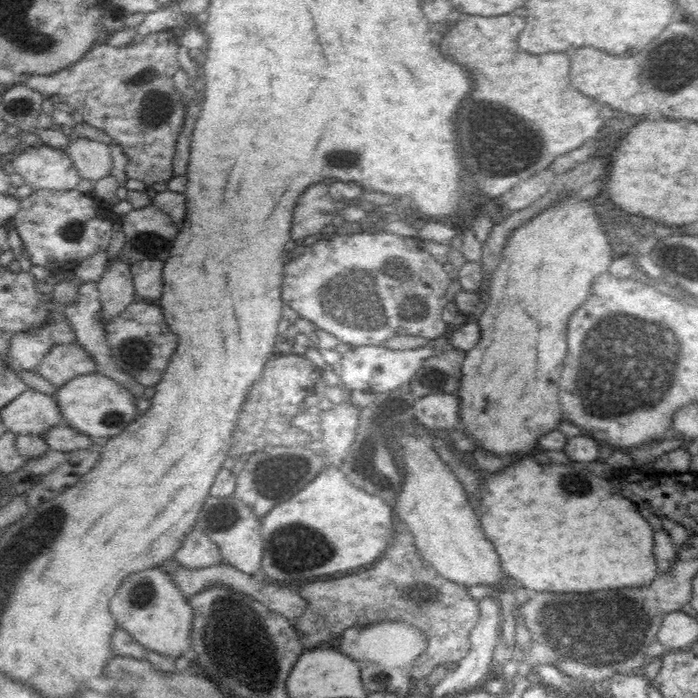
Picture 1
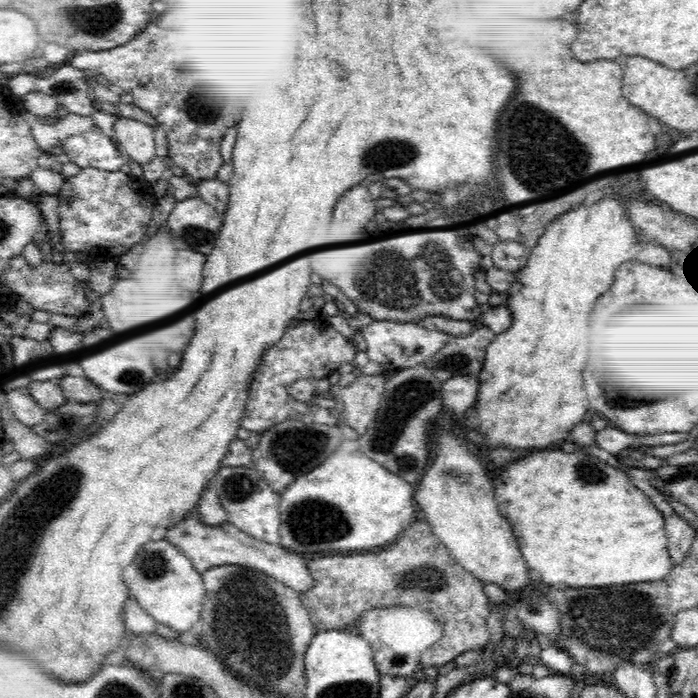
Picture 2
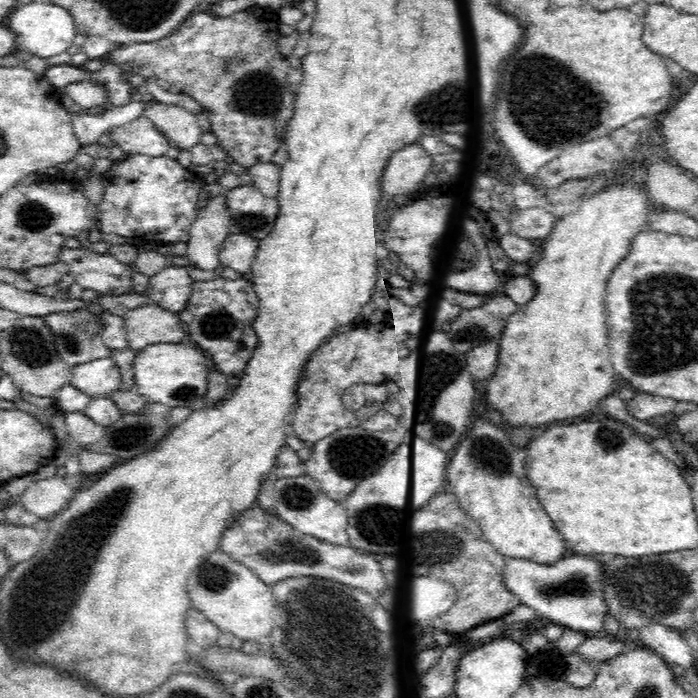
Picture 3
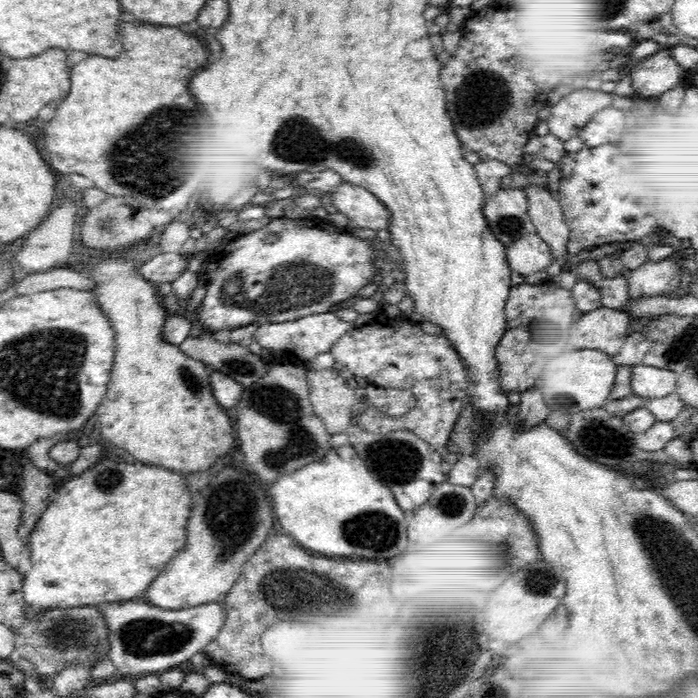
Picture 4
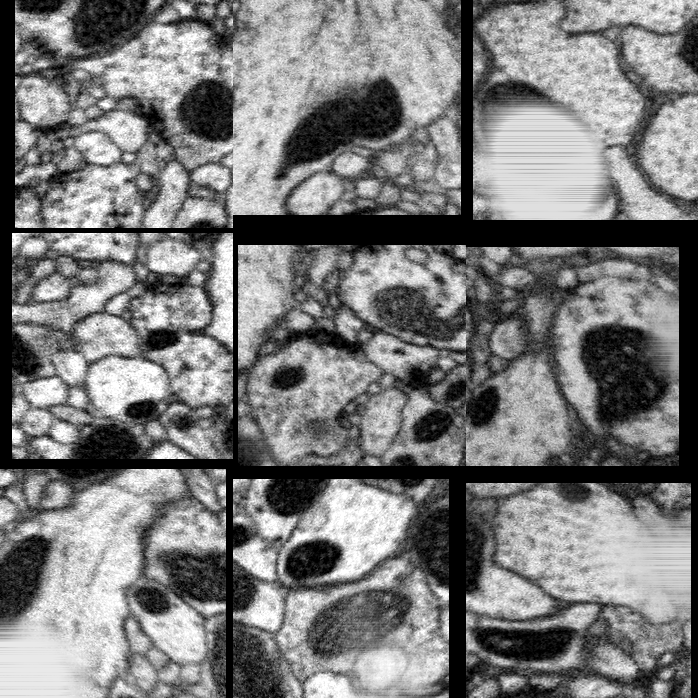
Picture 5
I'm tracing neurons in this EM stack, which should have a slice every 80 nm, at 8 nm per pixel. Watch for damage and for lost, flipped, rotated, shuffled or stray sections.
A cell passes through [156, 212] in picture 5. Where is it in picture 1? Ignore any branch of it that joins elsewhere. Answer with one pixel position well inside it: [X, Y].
[116, 288]

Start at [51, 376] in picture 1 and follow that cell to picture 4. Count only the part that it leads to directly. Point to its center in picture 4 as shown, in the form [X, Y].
[604, 329]

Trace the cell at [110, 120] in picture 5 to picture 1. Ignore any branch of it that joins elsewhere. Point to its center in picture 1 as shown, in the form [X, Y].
[93, 159]

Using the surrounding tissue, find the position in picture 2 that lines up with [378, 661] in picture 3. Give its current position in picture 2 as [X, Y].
[290, 657]

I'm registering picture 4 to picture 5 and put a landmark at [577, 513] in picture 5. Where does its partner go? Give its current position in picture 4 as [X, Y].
[111, 500]

